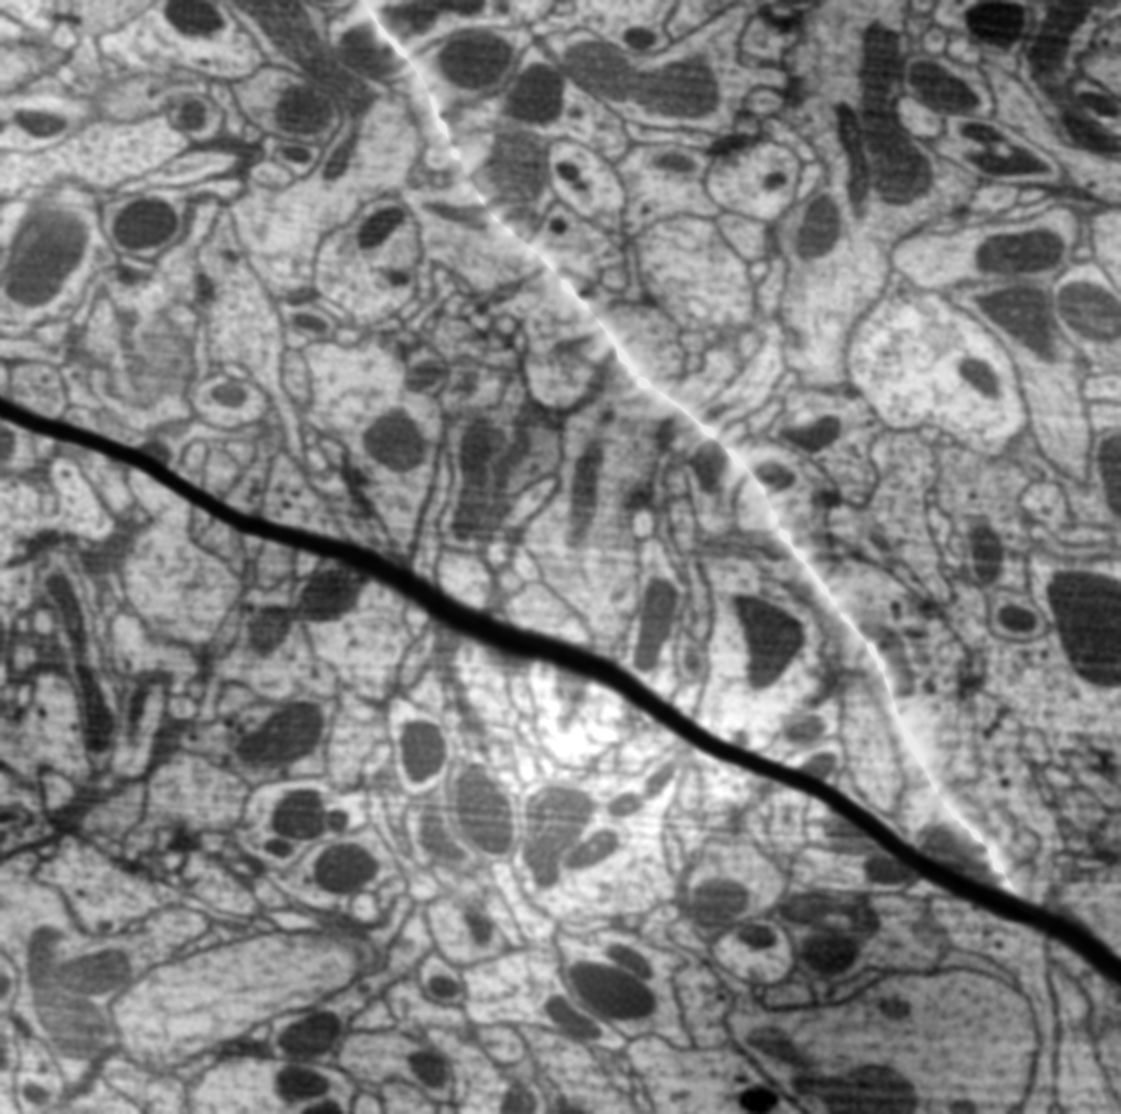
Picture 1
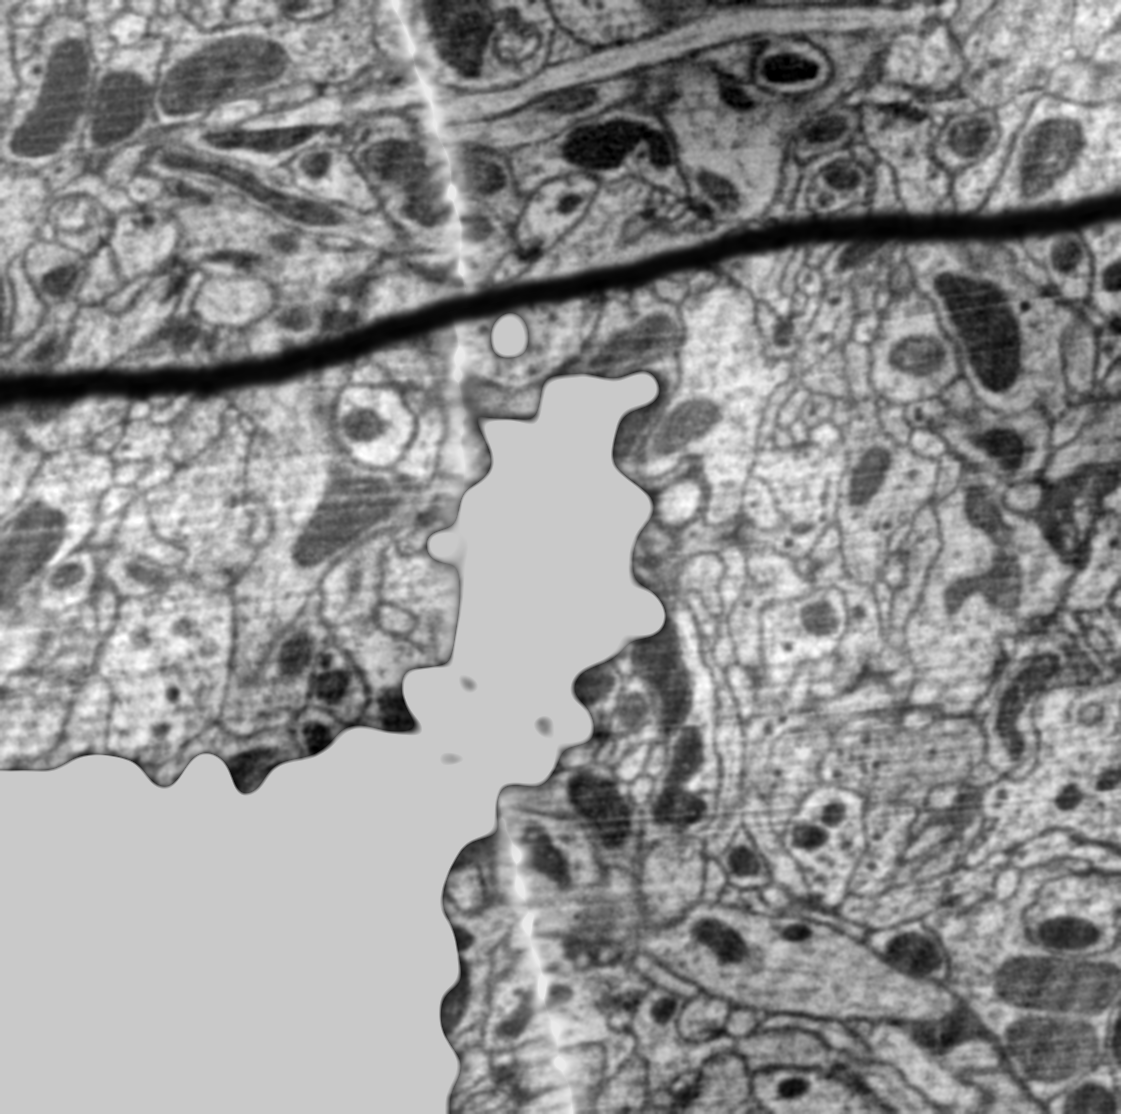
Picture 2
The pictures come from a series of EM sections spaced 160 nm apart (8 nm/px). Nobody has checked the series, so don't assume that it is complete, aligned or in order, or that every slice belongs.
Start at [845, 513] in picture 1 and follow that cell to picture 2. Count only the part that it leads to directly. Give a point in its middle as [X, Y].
[201, 423]

